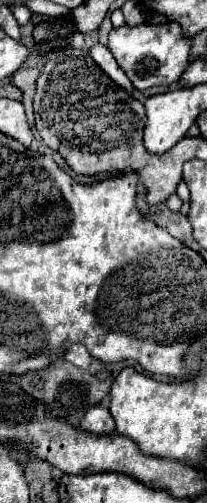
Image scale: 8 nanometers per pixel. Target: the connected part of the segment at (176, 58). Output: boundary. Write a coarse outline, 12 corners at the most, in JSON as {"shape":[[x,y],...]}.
{"shape":[[178,24],[110,32],[108,50],[138,90],[188,66]]}

